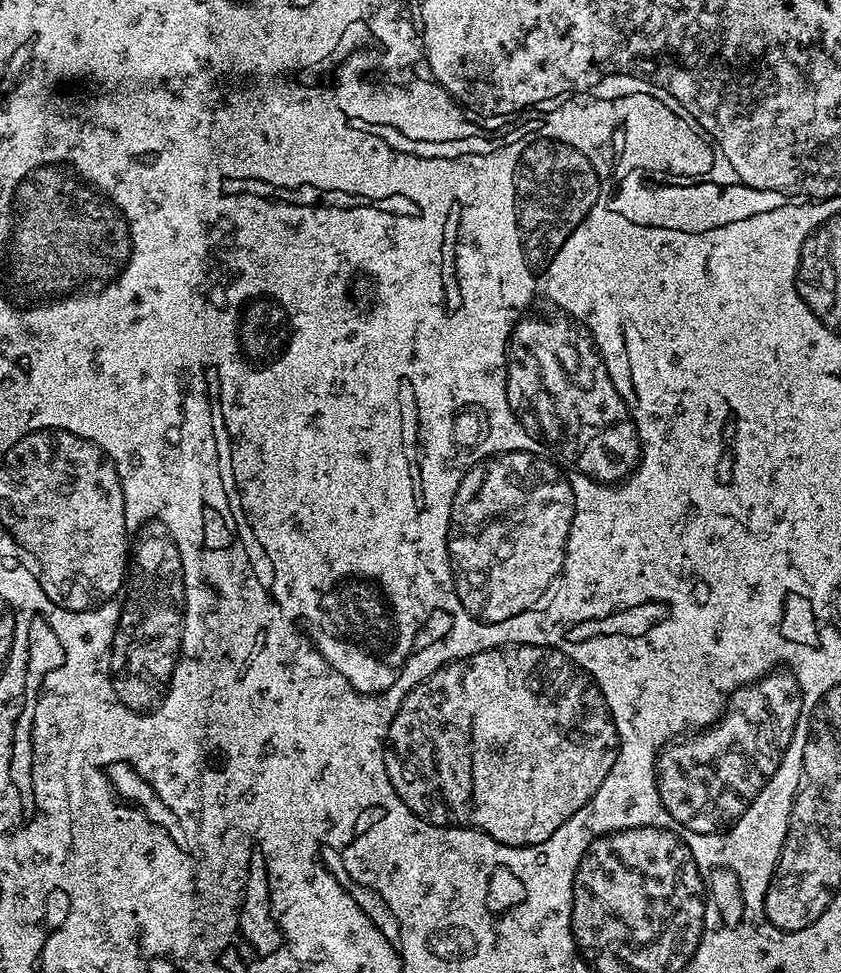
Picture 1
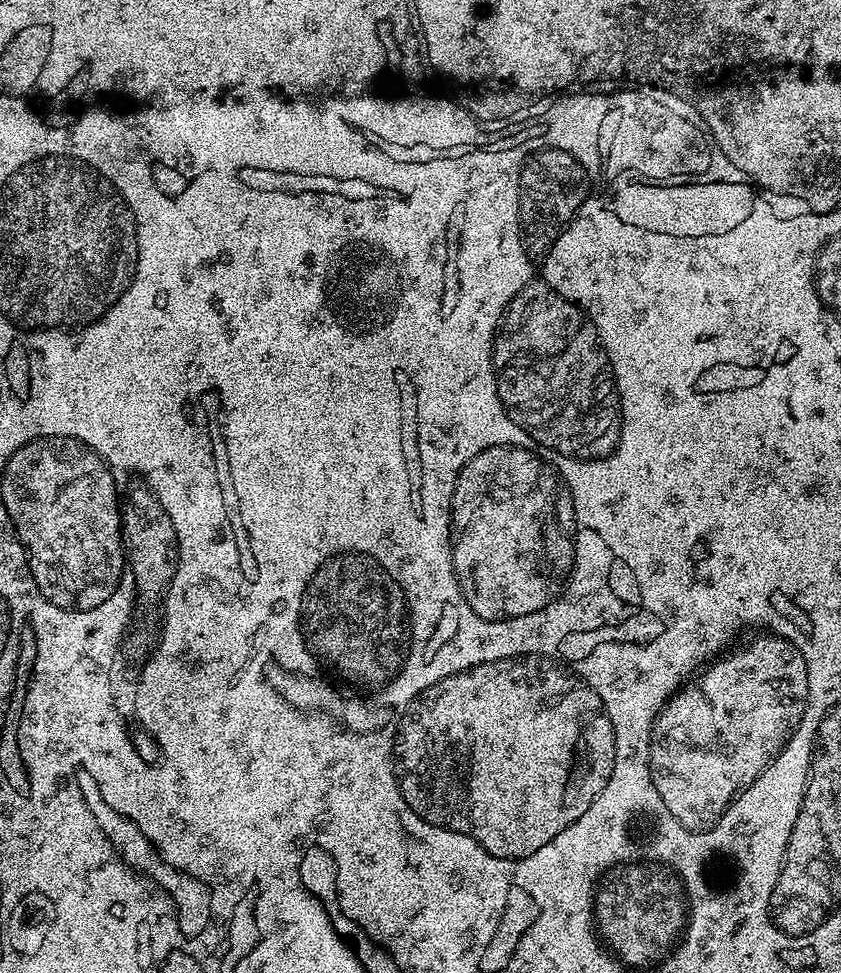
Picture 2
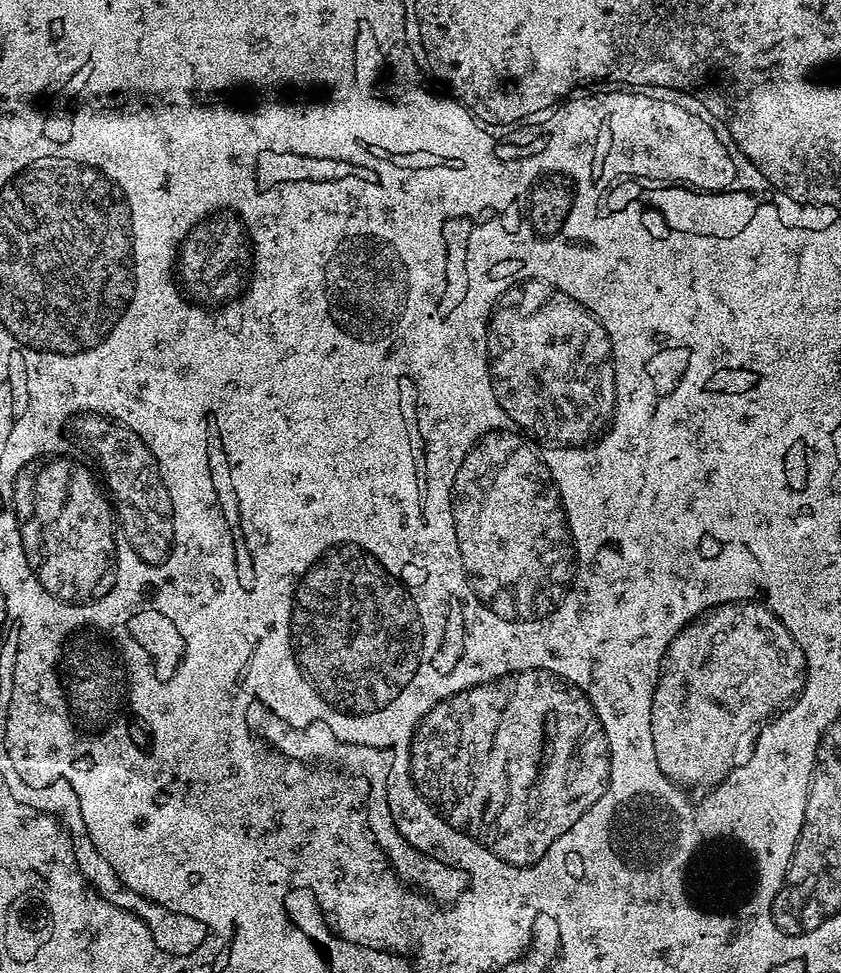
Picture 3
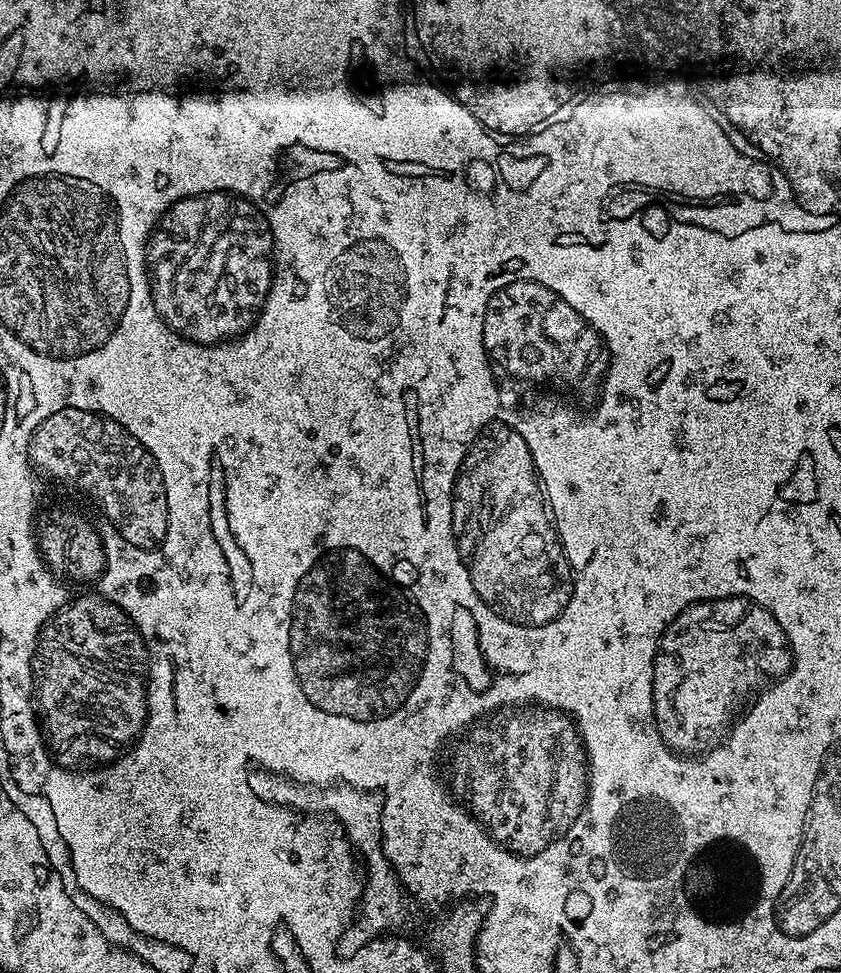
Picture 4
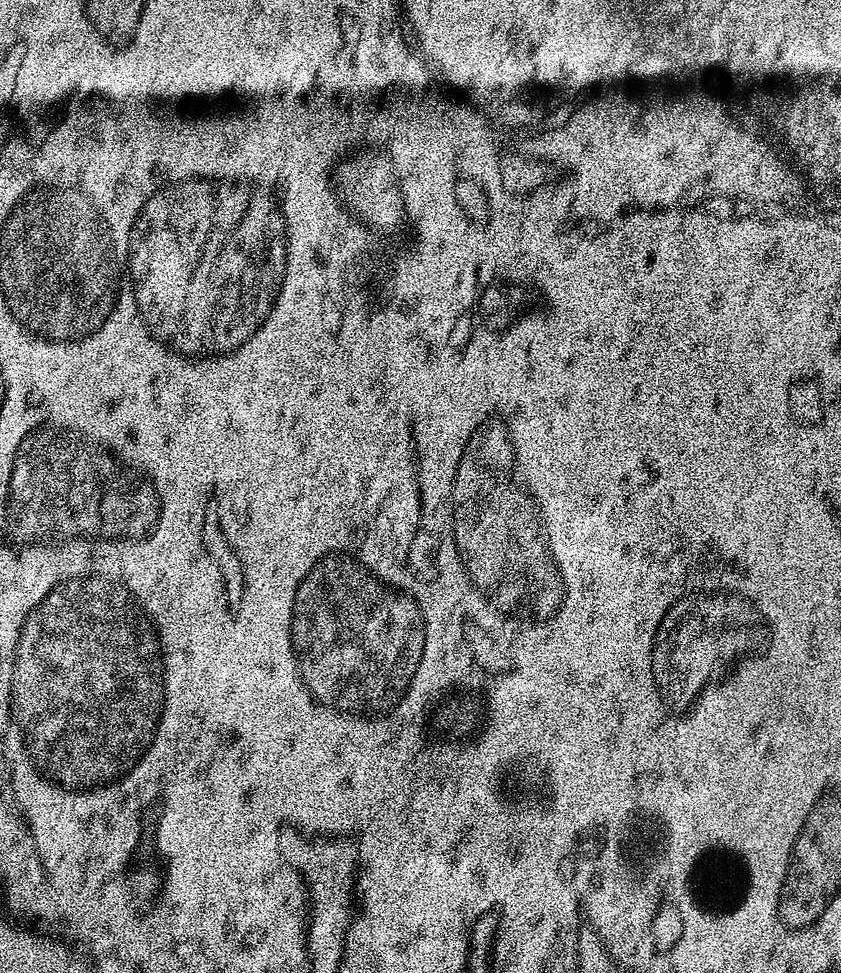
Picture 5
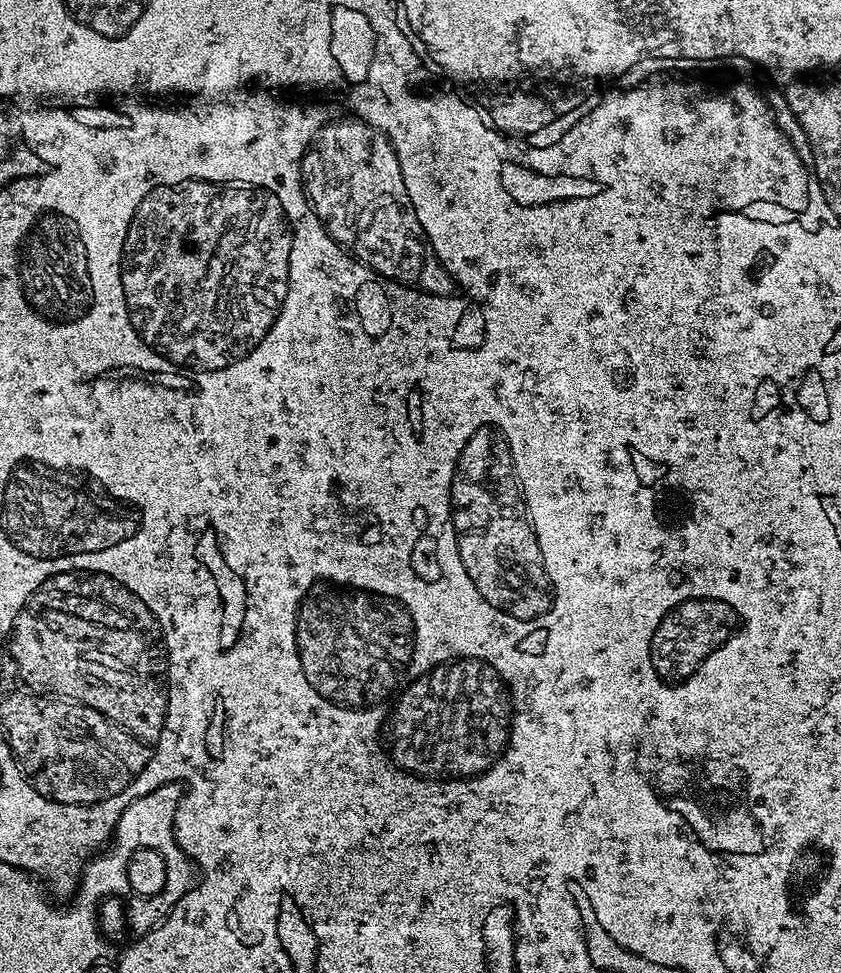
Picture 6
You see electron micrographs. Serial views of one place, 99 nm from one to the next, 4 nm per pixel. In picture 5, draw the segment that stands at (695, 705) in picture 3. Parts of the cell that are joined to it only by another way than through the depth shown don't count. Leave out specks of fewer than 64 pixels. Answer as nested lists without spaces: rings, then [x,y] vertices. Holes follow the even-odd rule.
[[[709,592],[684,597],[664,615],[652,640],[652,653],[656,656],[656,669],[652,671],[654,682],[660,680],[658,684],[668,684],[665,705],[669,700],[676,700],[676,705],[683,704],[689,709],[721,663],[745,657],[765,636],[760,613],[738,594]]]

